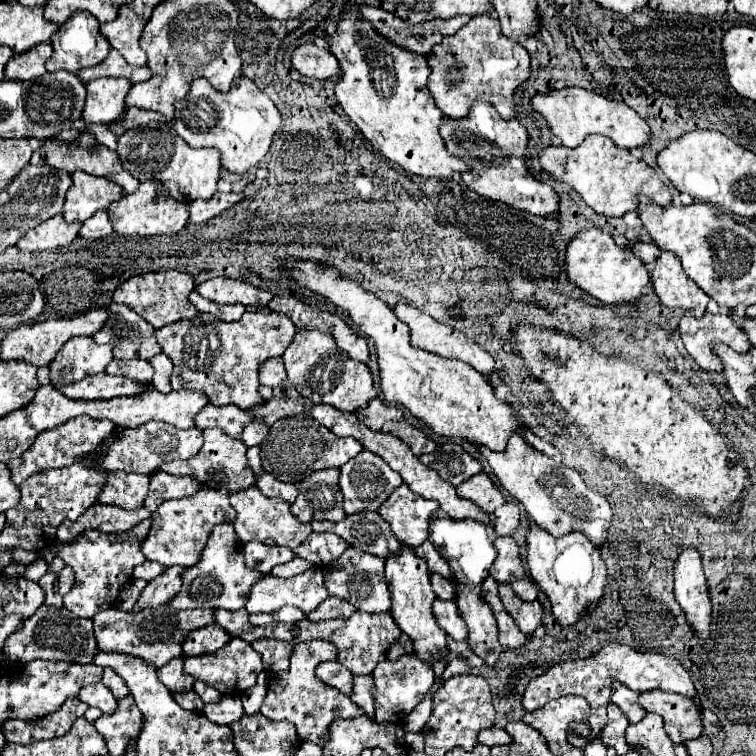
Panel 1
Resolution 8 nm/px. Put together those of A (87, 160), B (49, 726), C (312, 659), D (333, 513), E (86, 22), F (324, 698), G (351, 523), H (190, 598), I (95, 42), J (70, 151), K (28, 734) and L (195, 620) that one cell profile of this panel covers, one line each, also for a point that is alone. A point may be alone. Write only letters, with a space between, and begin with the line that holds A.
A J
B K
C F
D
E I
G
H
L

